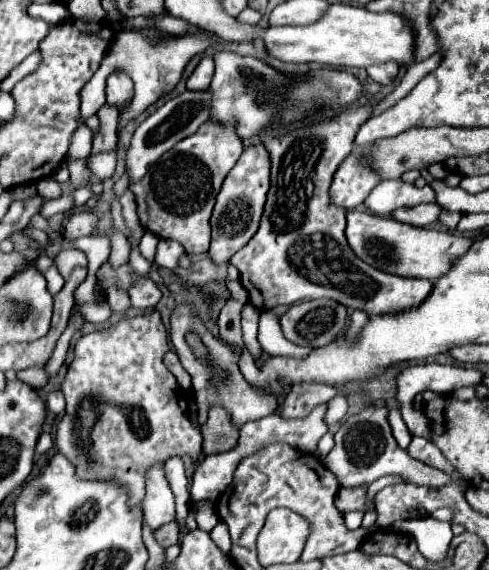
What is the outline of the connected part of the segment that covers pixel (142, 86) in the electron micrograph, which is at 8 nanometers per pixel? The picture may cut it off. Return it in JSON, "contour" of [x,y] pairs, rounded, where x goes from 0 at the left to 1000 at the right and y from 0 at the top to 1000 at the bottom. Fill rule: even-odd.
{"contour":[[[247,54],[223,86],[223,96],[211,104],[202,125],[166,156],[166,202],[170,202],[170,209],[194,202],[211,188],[211,181],[215,181],[215,139],[227,128],[247,125],[274,144],[272,174],[268,174],[264,188],[256,188],[252,198],[243,198],[243,230],[252,230],[252,223],[264,212],[272,212],[280,202],[288,202],[321,174],[346,167],[358,156],[358,149],[366,146],[374,121],[382,118],[391,100],[423,89],[440,72],[444,68],[436,61],[419,61],[419,58],[378,58],[370,65],[305,68],[301,61],[280,58],[280,54]],[[272,118],[276,118],[276,125],[272,125]]]}

